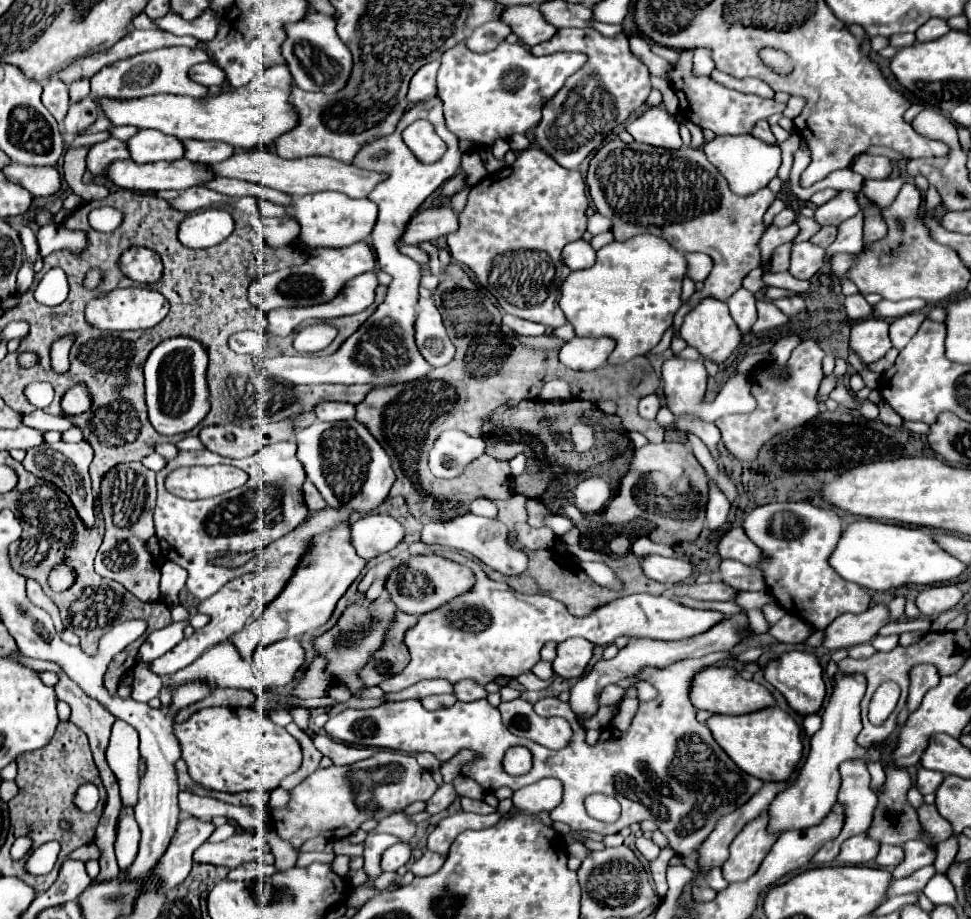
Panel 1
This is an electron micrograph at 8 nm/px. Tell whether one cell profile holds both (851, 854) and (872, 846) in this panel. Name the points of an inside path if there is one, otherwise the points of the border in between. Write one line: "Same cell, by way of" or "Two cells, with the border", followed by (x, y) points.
Same cell, by way of (861, 845)

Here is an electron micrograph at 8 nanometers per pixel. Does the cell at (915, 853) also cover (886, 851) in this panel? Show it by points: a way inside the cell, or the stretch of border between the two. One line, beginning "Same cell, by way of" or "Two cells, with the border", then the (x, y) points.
Two cells, with the border (890, 869), (897, 867), (904, 860), (905, 853), (901, 846)

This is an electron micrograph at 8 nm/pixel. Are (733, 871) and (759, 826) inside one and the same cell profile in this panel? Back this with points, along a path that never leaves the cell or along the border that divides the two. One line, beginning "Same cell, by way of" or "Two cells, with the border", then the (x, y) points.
Same cell, by way of (750, 832)

